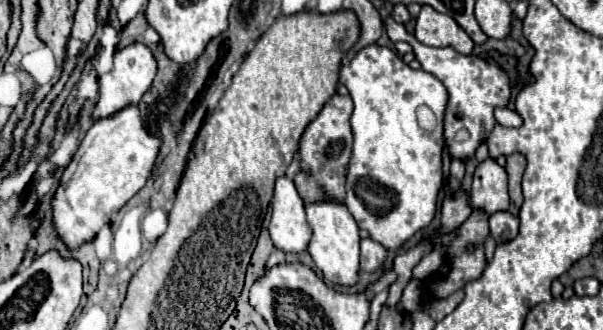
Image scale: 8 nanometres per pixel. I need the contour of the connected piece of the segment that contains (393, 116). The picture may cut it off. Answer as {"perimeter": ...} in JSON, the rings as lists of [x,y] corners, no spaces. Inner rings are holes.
{"perimeter":[[[368,45],[360,49],[356,57],[340,69],[340,83],[344,83],[354,101],[352,113],[352,133],[354,147],[348,165],[346,177],[346,207],[356,219],[356,223],[368,229],[370,237],[382,243],[386,249],[398,249],[406,239],[410,239],[416,231],[430,225],[436,213],[436,199],[442,189],[442,145],[444,145],[444,111],[448,93],[446,87],[430,77],[426,71],[410,69],[392,49],[380,45]],[[420,105],[428,105],[436,119],[438,127],[428,133],[416,121],[416,109]]]}

